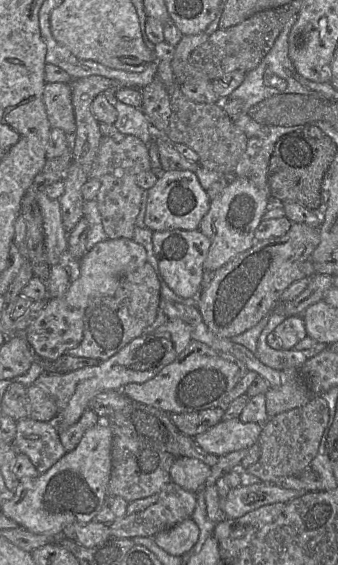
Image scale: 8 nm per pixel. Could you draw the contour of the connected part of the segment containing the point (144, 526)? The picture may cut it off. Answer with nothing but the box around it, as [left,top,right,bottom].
[109,482,196,538]

